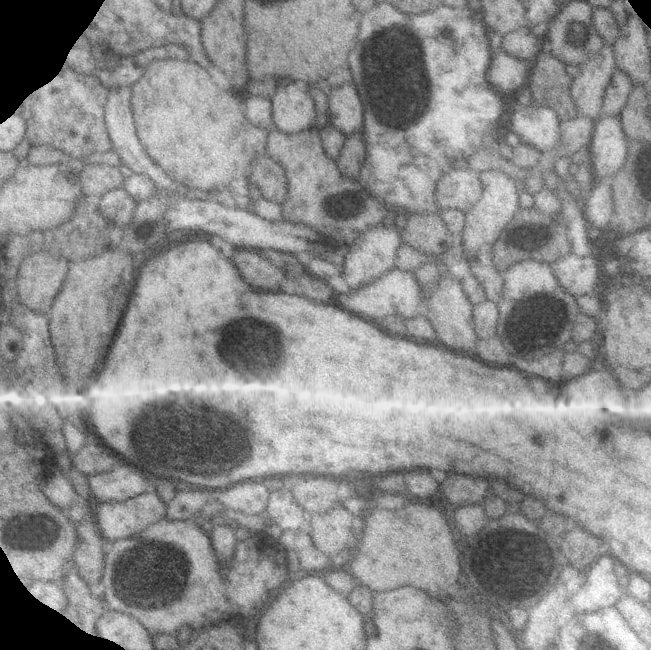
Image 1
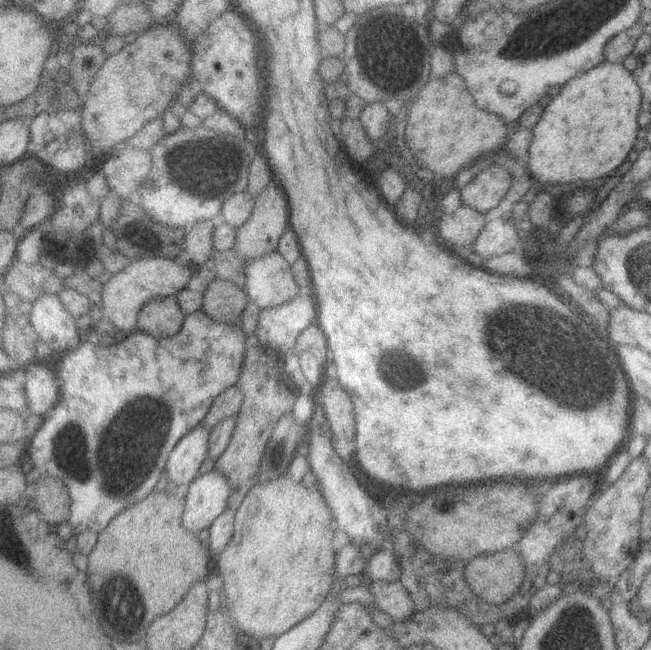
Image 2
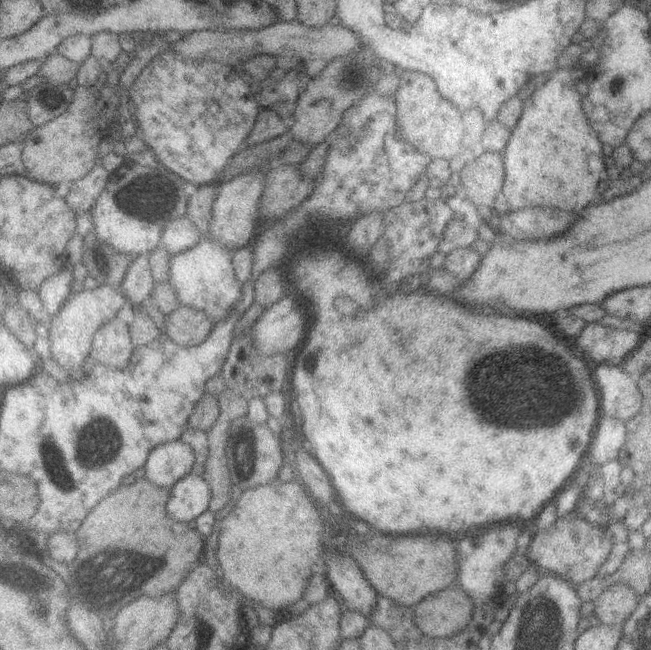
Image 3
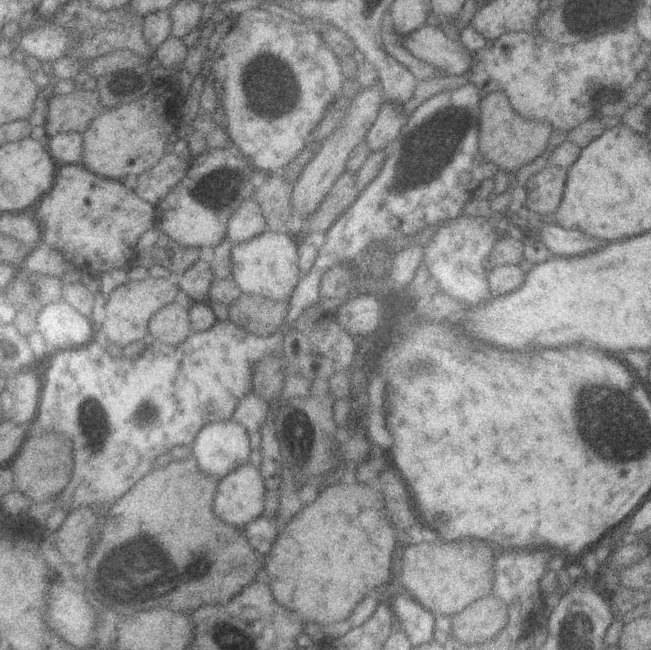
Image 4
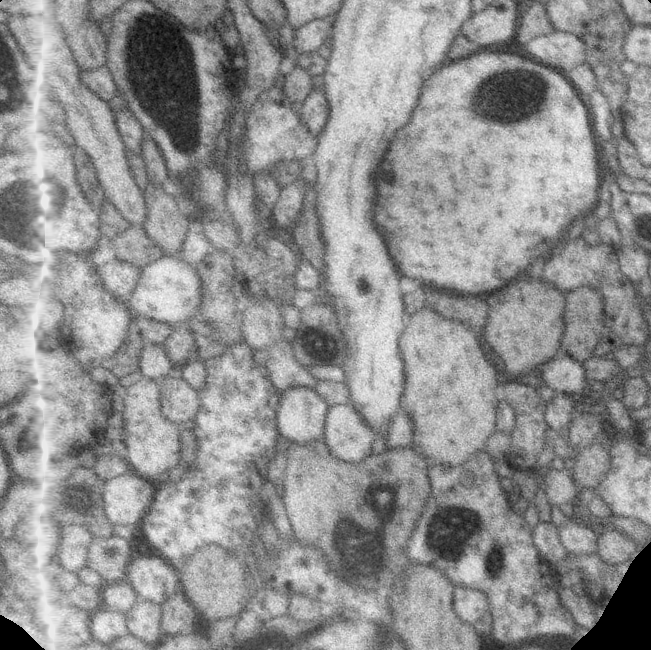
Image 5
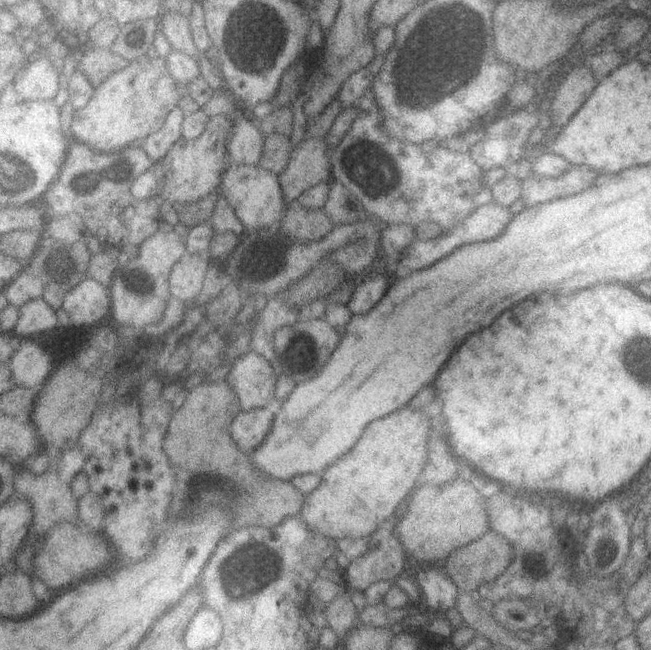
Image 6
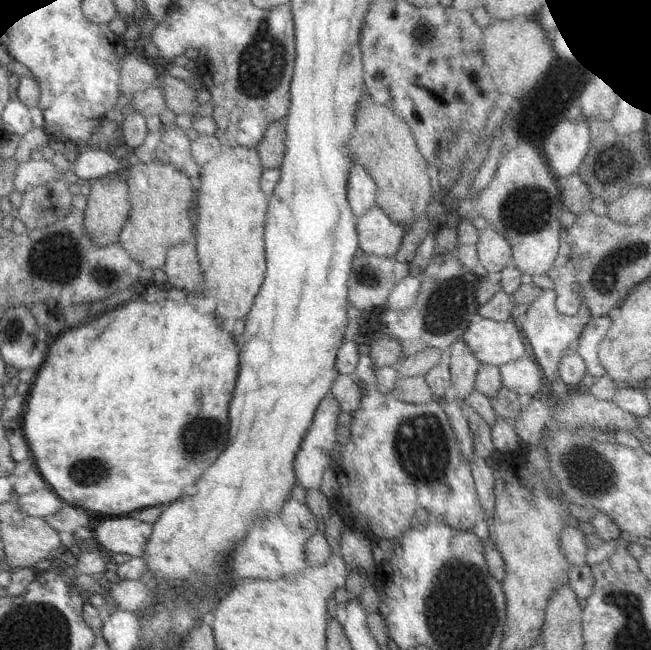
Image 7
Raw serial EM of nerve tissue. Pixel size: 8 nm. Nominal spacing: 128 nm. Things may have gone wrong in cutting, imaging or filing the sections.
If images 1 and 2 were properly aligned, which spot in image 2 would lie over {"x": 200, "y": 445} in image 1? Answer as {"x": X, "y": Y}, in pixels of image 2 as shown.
{"x": 531, "y": 333}

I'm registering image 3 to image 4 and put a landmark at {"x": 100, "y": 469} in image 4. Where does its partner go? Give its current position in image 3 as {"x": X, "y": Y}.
{"x": 64, "y": 488}

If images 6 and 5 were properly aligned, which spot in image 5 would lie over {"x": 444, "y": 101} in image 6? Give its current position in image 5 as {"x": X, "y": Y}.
{"x": 193, "y": 88}

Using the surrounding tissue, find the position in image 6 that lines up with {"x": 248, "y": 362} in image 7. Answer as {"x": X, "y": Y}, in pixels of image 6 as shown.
{"x": 448, "y": 353}

